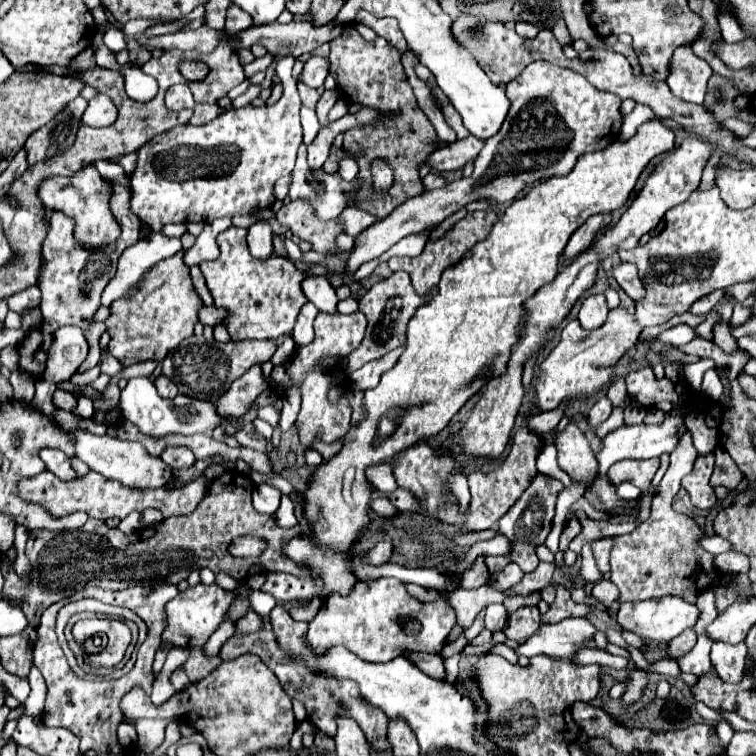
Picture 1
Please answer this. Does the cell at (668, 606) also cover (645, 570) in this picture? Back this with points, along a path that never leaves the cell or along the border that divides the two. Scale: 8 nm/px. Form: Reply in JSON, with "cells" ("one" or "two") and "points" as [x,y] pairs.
{"cells":"two","points":[[616,613],[618,612],[621,603],[636,603],[639,601],[647,601],[652,598],[661,598],[666,596],[682,597],[689,603],[695,604]]}

